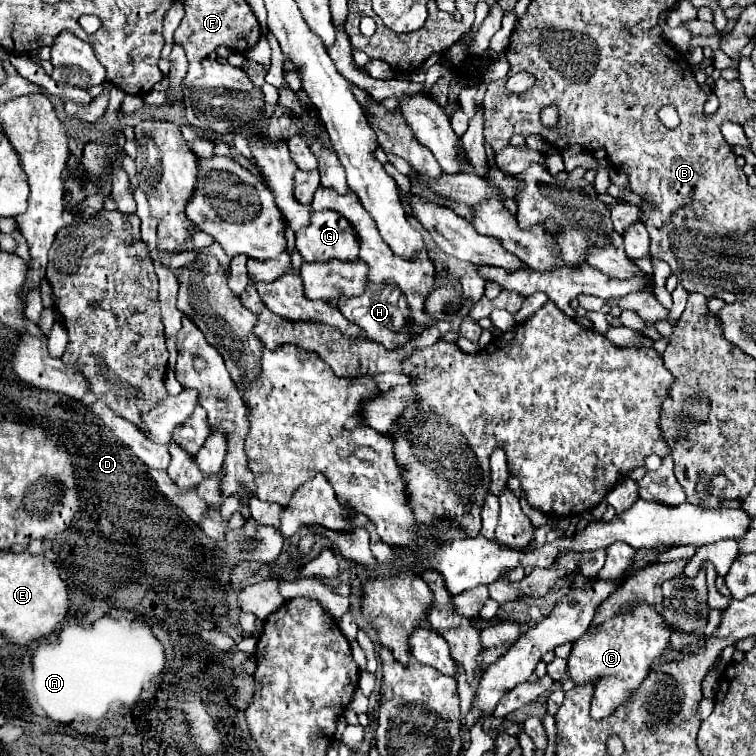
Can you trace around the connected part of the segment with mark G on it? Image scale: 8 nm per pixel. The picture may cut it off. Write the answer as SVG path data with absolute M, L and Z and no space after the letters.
M333 210L313 212L311 224L297 234L297 250L309 262L315 260L355 260L359 256L359 240L355 230L343 216Z

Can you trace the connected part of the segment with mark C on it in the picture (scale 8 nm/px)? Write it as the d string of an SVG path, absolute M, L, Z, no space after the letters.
M637 602L631 614L621 614L611 618L599 628L583 634L569 656L569 674L577 686L587 682L593 684L593 700L591 700L591 718L603 720L615 712L615 708L631 702L631 696L639 688L639 684L647 678L655 662L661 662L669 646L669 630L665 628L663 616L653 610L653 606L645 602Z

